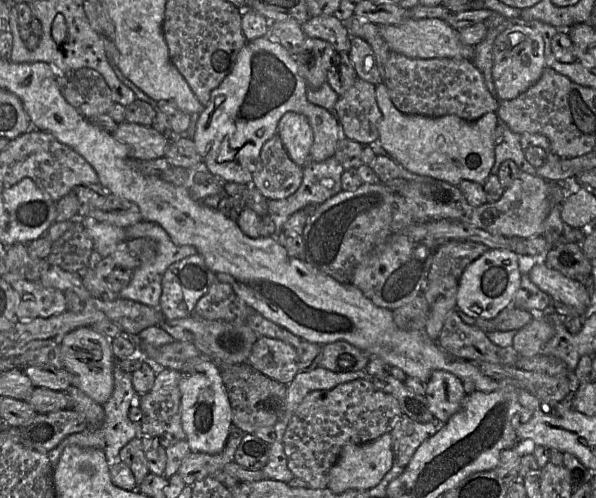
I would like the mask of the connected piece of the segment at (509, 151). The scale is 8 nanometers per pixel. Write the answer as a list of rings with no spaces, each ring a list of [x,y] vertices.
[[[499,119],[499,123],[504,127],[504,140],[495,146],[495,164],[492,173],[498,174],[501,163],[505,160],[512,160],[521,171],[536,175],[537,169],[529,163],[521,148],[520,135],[513,132],[503,120]]]

